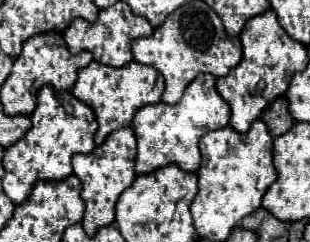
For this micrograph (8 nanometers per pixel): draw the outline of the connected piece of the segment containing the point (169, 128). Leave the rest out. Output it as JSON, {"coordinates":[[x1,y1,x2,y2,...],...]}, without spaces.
{"coordinates":[[200,73,184,91,176,105,156,103,140,109,132,121,132,129,138,143,136,175,154,173,166,165,178,165,182,171,198,171,200,149,198,141,208,131,226,127,230,119,228,103,216,91,216,79,208,73]]}

